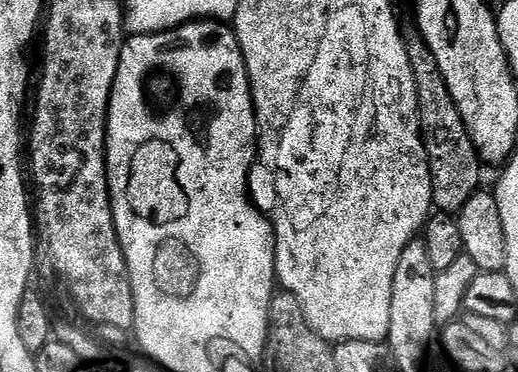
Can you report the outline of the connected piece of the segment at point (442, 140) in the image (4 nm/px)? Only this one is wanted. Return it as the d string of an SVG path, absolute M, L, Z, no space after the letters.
M421 36L413 37L406 38L406 51L412 64L412 76L416 80L418 121L422 124L422 141L426 144L426 155L430 161L434 206L441 213L454 216L483 185L484 166L468 136L468 128L464 128L464 120L460 120L456 100L452 100L452 92L448 92L448 84L444 84L436 56L432 56L428 44Z

